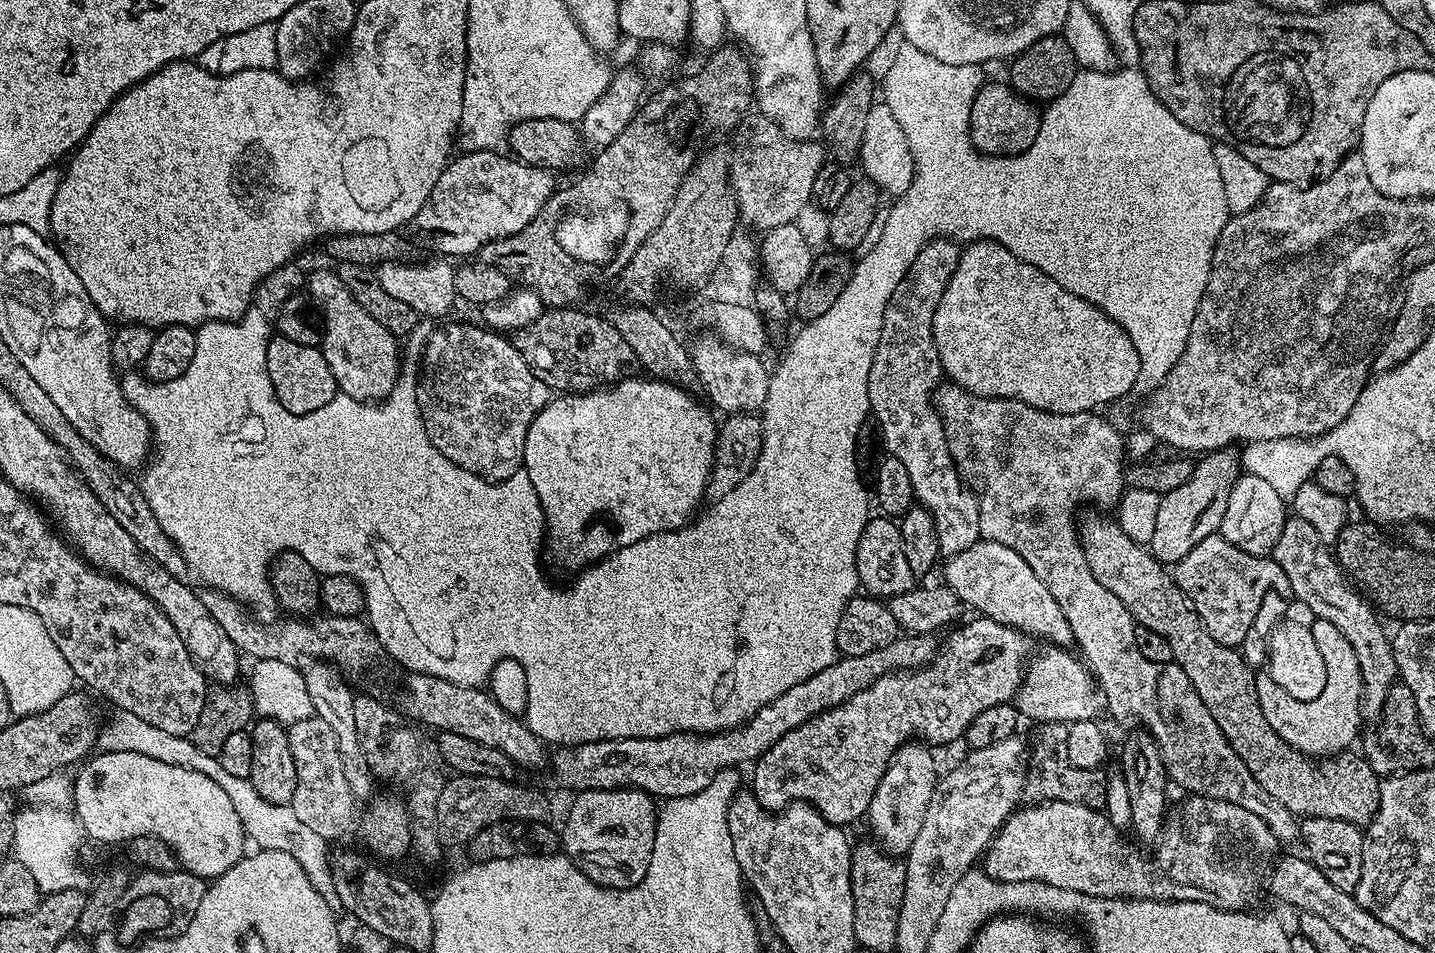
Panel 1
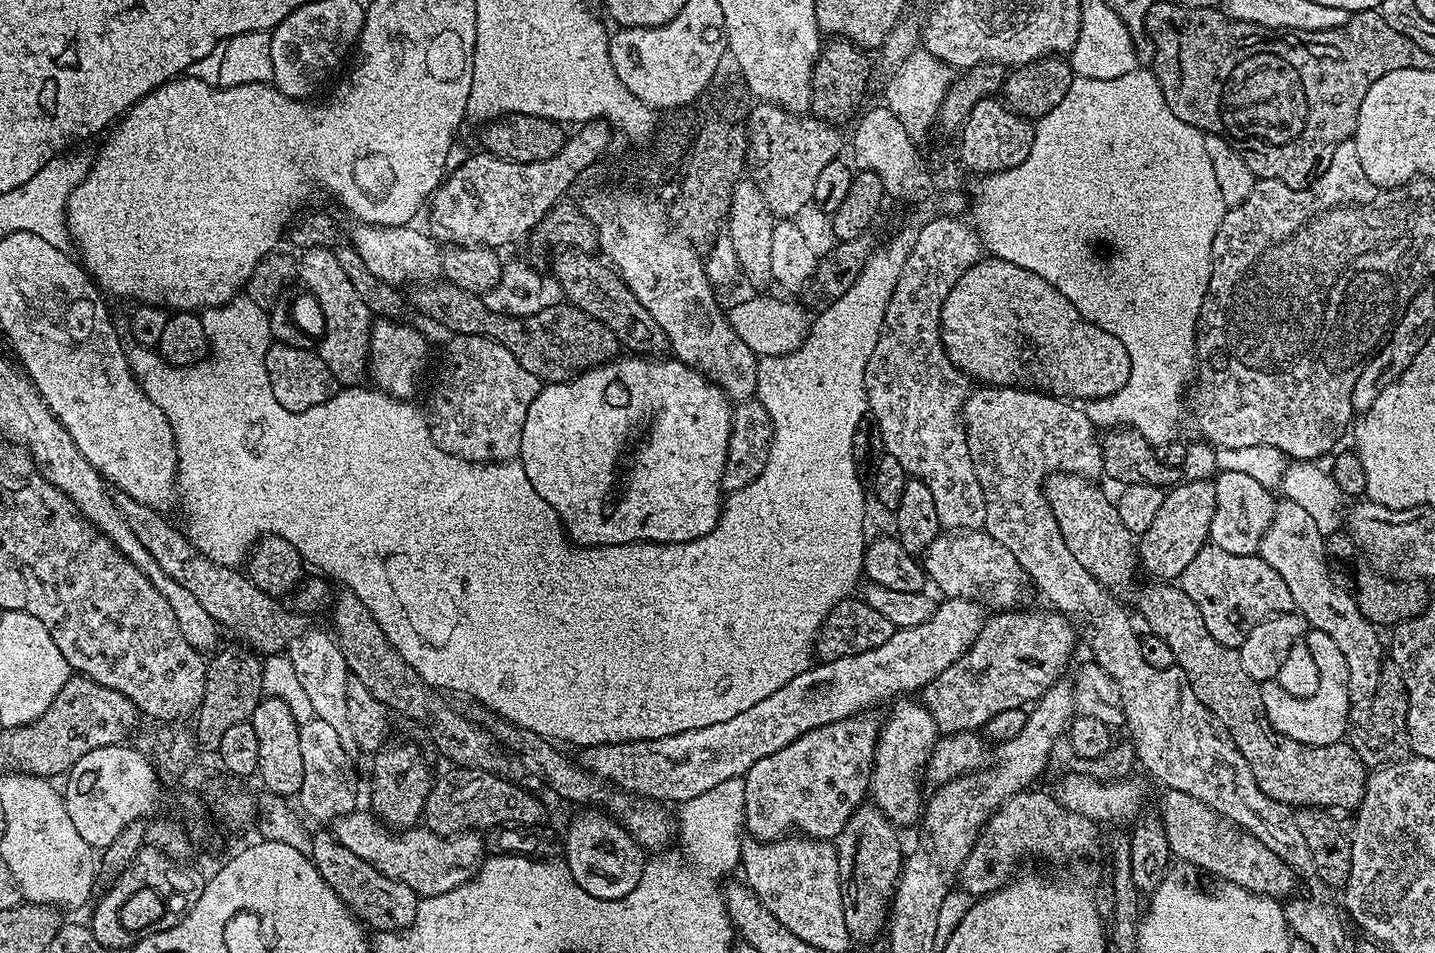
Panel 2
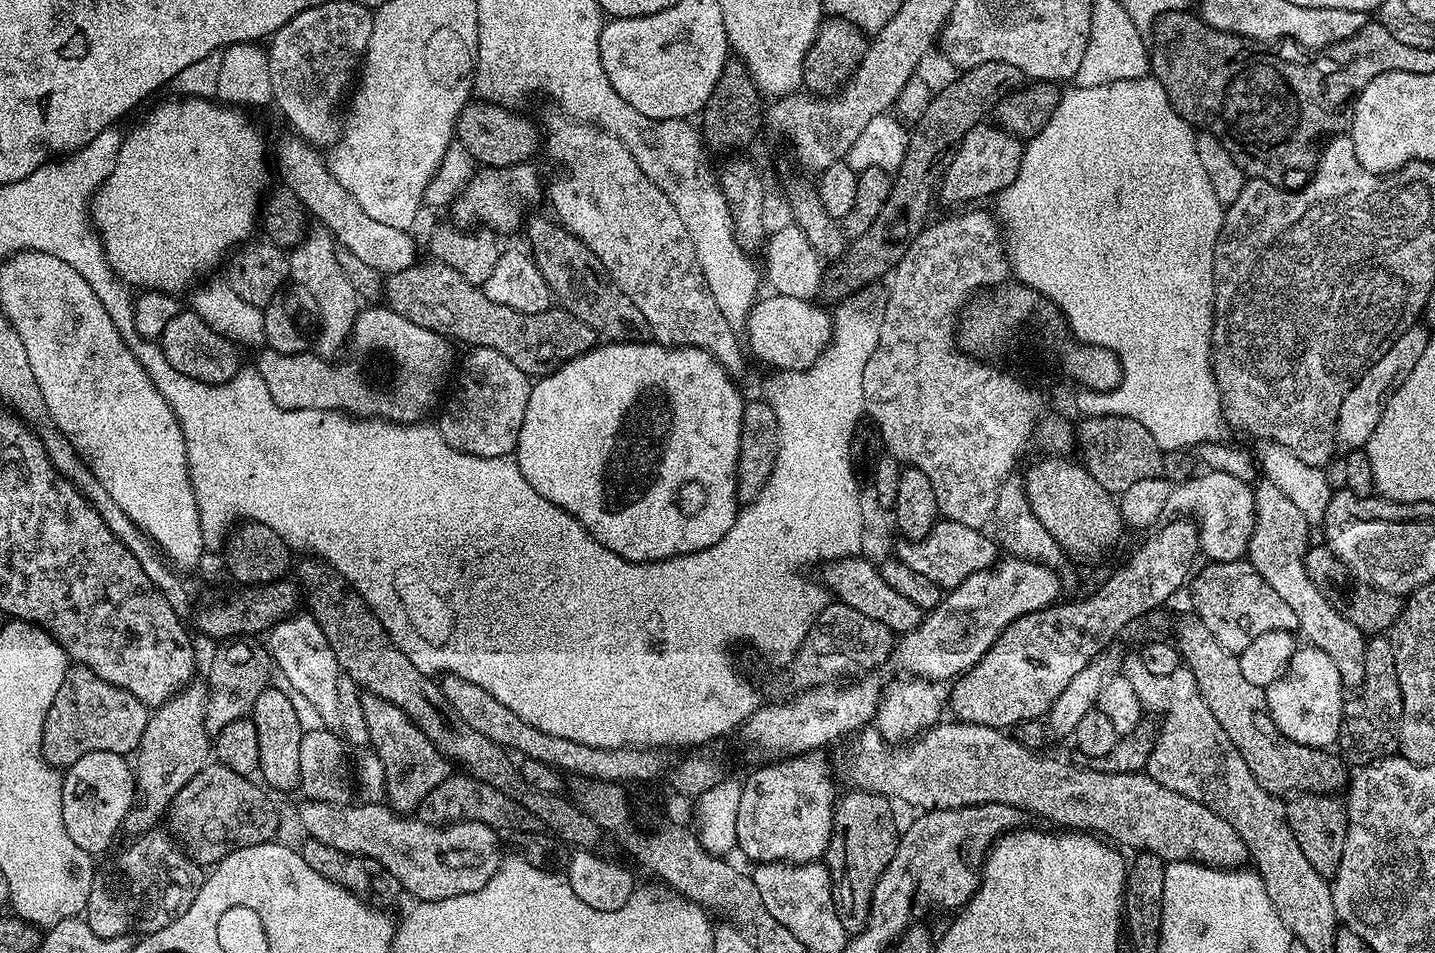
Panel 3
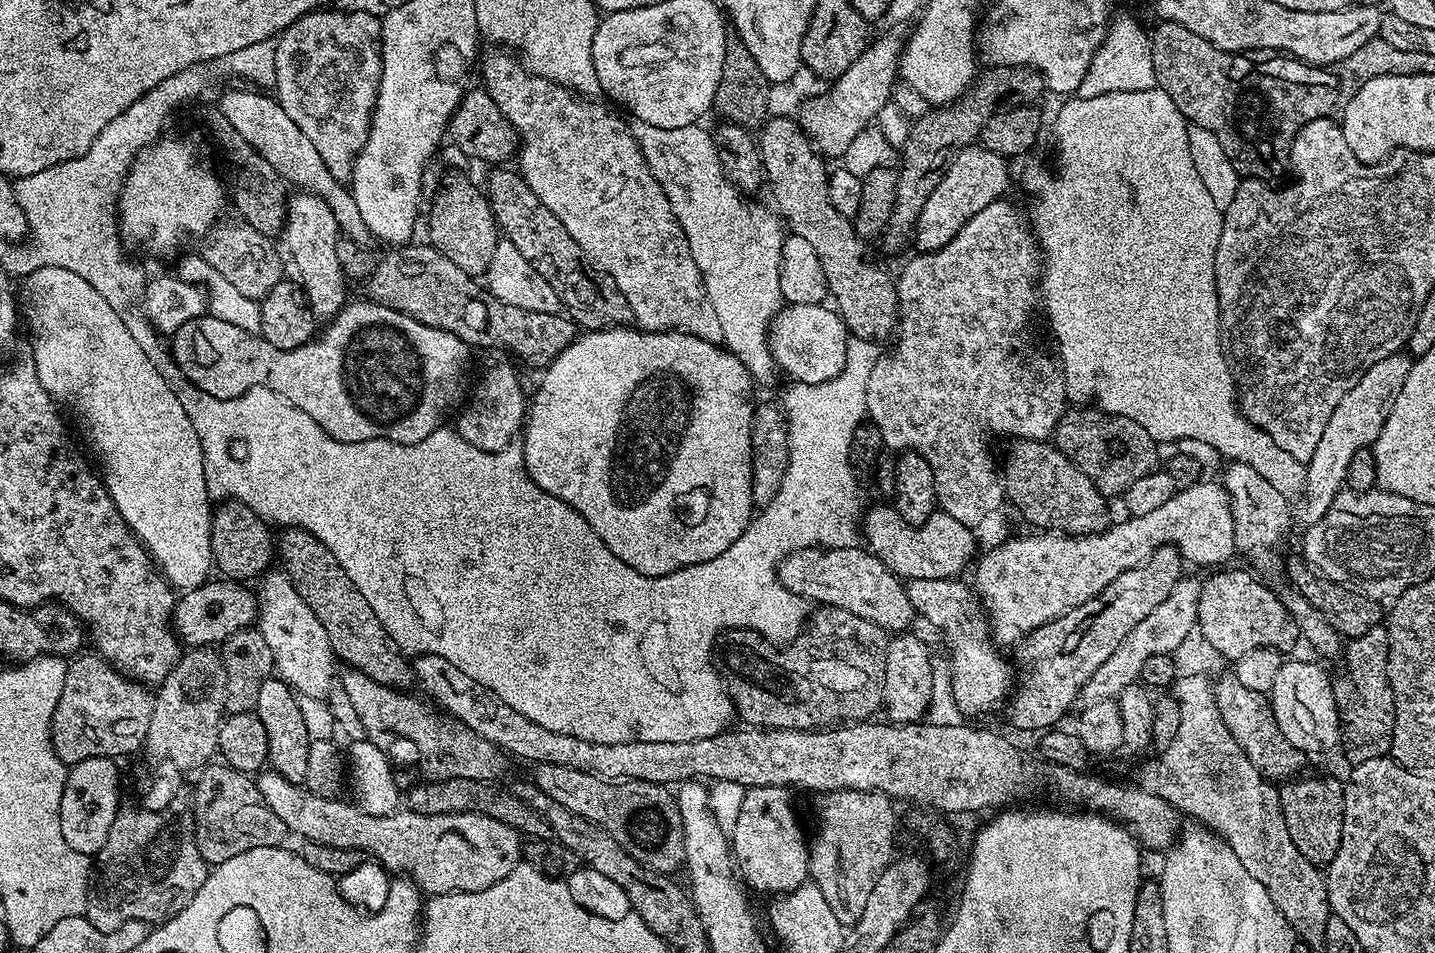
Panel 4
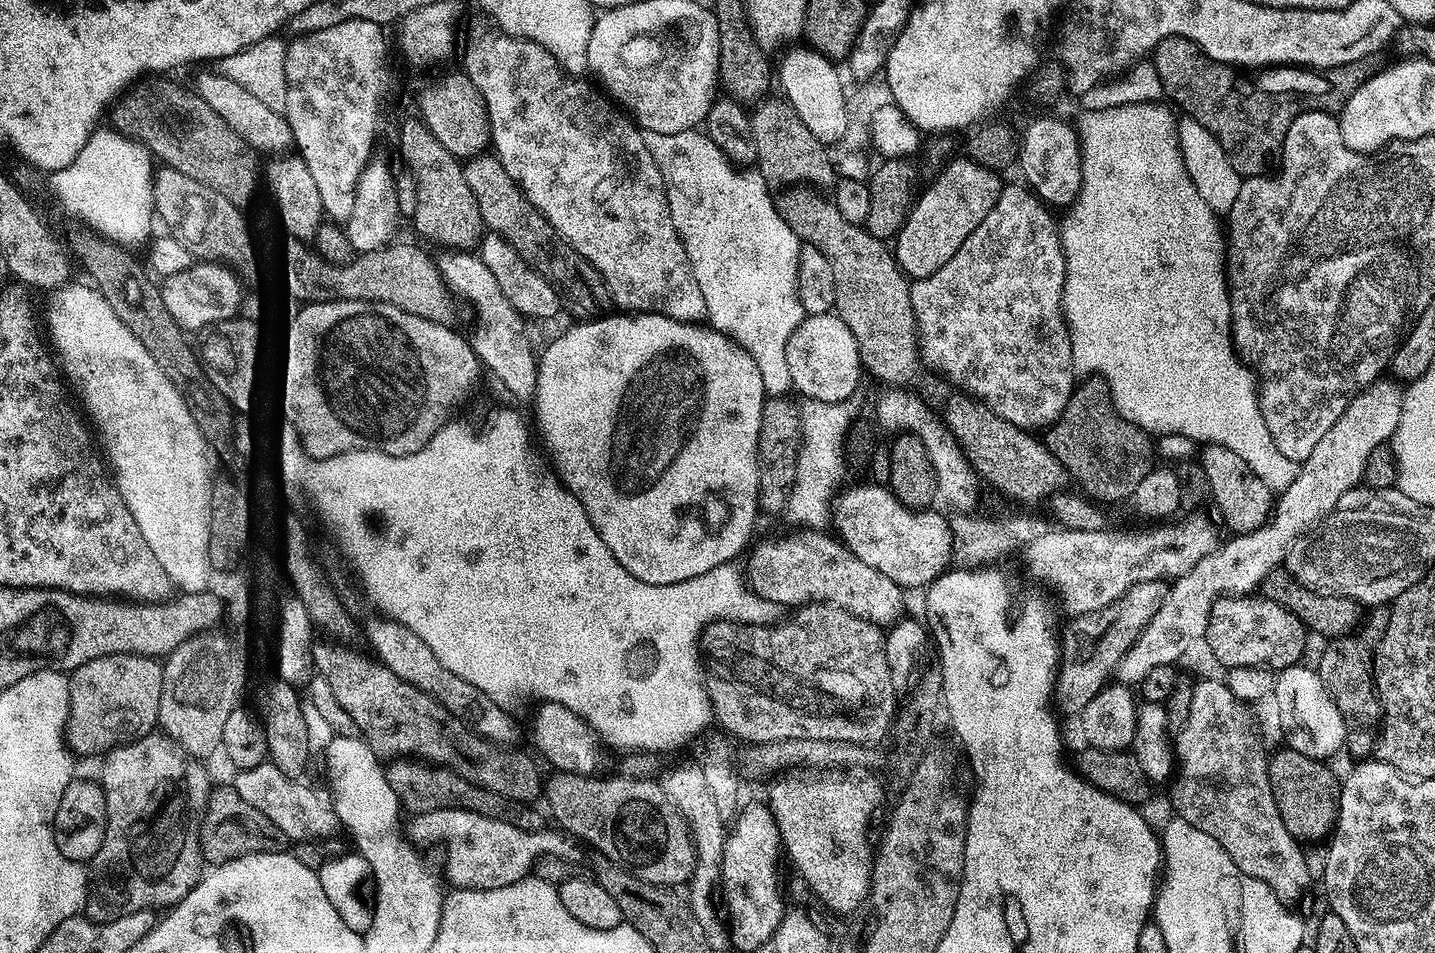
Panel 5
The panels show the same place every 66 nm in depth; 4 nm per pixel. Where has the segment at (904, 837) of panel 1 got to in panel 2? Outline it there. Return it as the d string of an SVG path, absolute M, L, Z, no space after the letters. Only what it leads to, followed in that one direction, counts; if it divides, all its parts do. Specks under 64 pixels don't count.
M900 698L892 708L888 721L883 721L880 739L876 742L876 758L872 765L870 796L875 807L881 808L886 818L897 826L912 824L921 819L922 796L920 780L928 767L932 749L936 747L938 729L934 719L923 703L912 698Z

